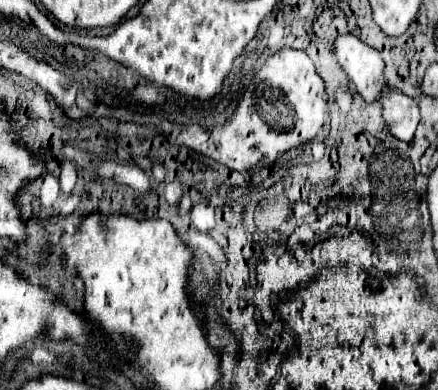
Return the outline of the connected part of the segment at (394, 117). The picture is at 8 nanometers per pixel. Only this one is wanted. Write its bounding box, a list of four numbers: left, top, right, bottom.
[382,82,420,140]

